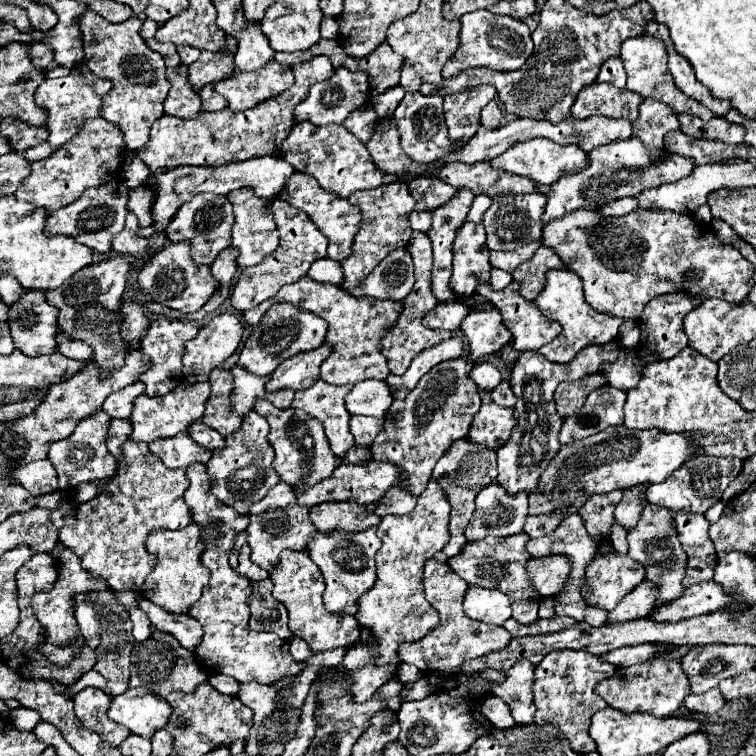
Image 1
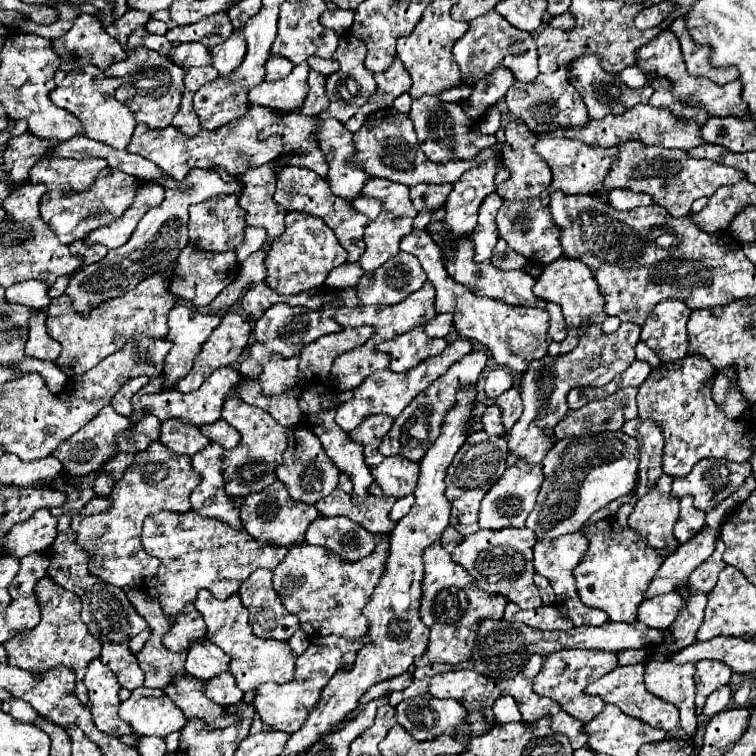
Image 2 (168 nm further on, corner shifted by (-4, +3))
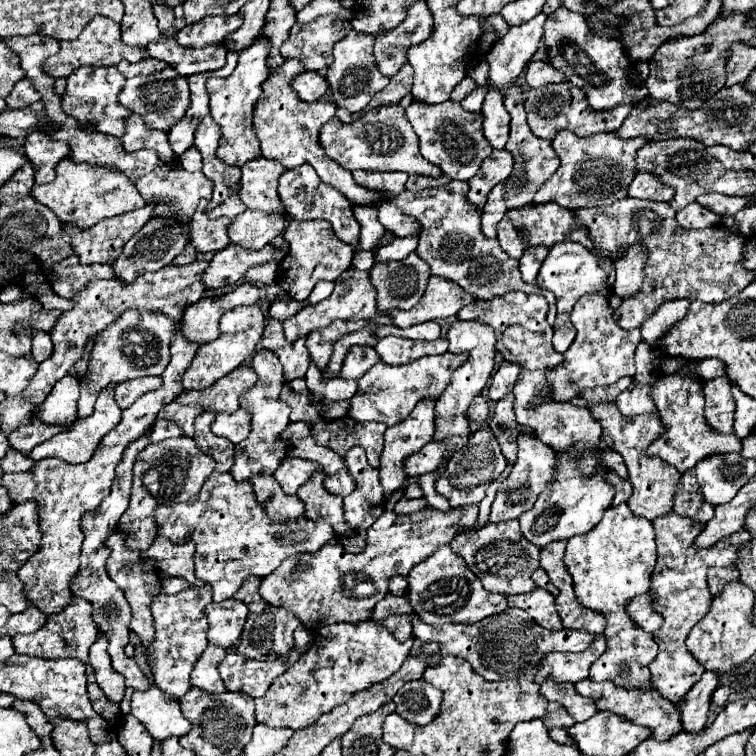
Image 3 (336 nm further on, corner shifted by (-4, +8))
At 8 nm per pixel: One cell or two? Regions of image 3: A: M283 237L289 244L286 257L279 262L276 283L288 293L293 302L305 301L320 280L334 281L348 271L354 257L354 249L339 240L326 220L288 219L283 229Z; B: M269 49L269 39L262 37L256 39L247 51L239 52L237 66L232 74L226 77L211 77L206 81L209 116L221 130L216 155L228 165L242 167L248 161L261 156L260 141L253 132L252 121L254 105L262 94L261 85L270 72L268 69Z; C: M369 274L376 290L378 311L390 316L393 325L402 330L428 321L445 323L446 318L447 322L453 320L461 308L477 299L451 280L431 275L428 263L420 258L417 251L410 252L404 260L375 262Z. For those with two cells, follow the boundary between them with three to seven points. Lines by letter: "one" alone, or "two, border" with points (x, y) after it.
A: one
B: one
C: two, border (431, 275), (427, 279), (423, 294), (414, 306), (407, 309), (399, 308), (382, 311)

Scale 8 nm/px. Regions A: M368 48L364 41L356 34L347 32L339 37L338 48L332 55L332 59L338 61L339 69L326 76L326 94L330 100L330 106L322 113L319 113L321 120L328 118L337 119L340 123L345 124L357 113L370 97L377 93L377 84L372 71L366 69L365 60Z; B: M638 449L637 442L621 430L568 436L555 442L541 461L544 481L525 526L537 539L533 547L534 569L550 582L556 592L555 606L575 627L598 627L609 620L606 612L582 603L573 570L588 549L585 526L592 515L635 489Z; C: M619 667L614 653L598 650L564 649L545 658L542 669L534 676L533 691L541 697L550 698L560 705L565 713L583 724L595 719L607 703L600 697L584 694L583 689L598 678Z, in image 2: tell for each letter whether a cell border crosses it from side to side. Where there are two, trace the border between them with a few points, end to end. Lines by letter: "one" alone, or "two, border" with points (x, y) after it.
A: one
B: two, border (584, 528), (550, 540), (537, 540)
C: one

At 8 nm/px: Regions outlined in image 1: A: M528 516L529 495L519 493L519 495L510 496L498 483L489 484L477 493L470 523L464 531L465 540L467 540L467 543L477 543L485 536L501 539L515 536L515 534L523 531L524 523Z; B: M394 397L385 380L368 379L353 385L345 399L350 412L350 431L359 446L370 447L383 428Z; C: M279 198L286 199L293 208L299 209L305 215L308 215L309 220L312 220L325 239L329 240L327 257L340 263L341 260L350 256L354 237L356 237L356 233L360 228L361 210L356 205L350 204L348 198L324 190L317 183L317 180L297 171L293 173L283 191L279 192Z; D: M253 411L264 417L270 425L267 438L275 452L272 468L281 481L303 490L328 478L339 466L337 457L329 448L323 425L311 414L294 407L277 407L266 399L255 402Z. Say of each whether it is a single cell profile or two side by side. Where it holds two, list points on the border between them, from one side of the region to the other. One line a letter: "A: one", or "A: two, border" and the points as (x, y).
A: one
B: two, border (351, 415), (360, 414), (384, 417)
C: one
D: one

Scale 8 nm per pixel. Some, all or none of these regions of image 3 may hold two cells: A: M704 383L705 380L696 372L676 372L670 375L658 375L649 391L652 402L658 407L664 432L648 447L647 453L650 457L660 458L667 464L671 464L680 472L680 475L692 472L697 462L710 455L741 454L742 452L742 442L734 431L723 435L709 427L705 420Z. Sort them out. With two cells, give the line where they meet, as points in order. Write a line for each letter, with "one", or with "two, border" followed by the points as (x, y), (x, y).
A: one

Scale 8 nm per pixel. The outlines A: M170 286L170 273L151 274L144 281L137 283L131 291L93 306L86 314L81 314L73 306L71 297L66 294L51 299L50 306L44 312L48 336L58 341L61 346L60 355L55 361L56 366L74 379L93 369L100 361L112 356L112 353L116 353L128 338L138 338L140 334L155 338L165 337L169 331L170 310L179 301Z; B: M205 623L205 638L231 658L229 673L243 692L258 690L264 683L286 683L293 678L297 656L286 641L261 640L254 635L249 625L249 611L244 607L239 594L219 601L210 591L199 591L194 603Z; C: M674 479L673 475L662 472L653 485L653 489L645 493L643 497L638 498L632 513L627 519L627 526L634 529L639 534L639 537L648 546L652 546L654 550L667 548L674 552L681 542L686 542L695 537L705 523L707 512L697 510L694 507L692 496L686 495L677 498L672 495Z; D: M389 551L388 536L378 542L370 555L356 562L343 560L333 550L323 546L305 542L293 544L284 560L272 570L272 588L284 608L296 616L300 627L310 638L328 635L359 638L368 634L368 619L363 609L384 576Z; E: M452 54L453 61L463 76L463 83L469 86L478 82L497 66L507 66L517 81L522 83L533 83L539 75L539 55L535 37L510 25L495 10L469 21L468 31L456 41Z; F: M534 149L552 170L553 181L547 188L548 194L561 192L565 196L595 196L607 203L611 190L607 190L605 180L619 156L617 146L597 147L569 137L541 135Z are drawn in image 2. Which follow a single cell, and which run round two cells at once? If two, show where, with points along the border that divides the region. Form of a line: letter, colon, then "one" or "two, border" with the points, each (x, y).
A: one
B: one
C: two, border (680, 498), (678, 515), (672, 530), (672, 535), (680, 542)
D: one
E: one
F: one

